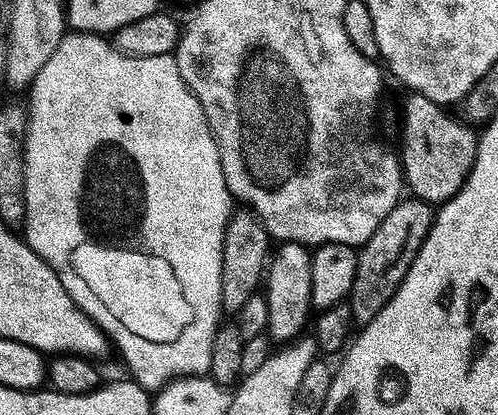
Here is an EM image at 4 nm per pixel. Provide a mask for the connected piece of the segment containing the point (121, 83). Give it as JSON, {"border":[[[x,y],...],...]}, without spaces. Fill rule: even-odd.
{"border":[[[68,33],[65,36],[68,43],[62,41],[58,51],[54,53],[50,61],[43,66],[42,71],[38,73],[30,86],[32,93],[32,103],[30,102],[30,114],[28,117],[28,140],[24,142],[24,217],[22,224],[23,234],[26,236],[26,242],[32,248],[50,269],[54,269],[56,276],[62,281],[64,288],[70,293],[70,297],[76,302],[86,314],[92,318],[108,337],[109,344],[124,358],[124,363],[128,366],[131,378],[140,387],[149,393],[159,393],[164,387],[167,387],[177,377],[185,376],[207,376],[212,369],[212,354],[214,353],[214,337],[222,326],[220,314],[226,311],[224,305],[224,242],[228,232],[228,223],[232,220],[234,206],[232,207],[232,191],[228,188],[228,179],[224,176],[224,159],[220,156],[220,147],[216,144],[216,139],[212,136],[213,124],[204,114],[202,105],[196,100],[196,94],[186,85],[186,81],[181,77],[180,70],[176,64],[175,58],[163,55],[162,57],[150,57],[149,59],[135,59],[133,55],[124,55],[117,51],[115,46],[103,35],[89,35],[87,33]],[[64,109],[64,143],[50,143],[54,139],[54,133],[58,133],[58,119]]]}

